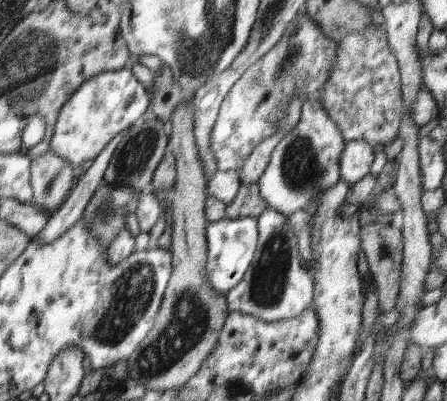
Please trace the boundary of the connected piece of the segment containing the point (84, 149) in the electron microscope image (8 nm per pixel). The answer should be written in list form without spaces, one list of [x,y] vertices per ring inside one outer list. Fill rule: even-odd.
[[[130,66],[89,78],[72,93],[71,99],[60,109],[51,151],[74,167],[97,157],[109,141],[141,120],[150,105],[149,97],[150,94],[135,78]]]

